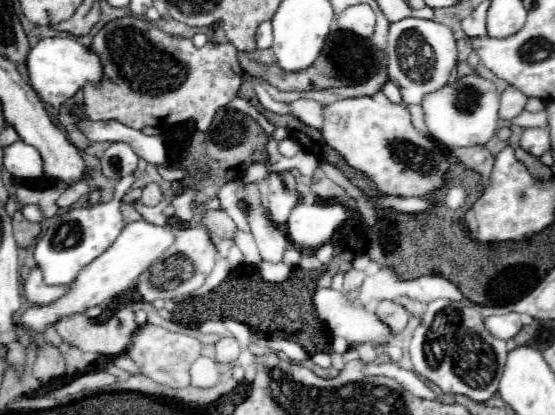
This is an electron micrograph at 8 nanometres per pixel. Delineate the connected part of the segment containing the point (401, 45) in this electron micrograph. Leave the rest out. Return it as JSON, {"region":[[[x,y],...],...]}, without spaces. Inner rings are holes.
{"region":[[[404,18],[390,24],[388,30],[388,78],[400,88],[406,104],[420,104],[430,92],[440,90],[448,82],[450,70],[456,66],[456,40],[450,28],[424,18]]]}

